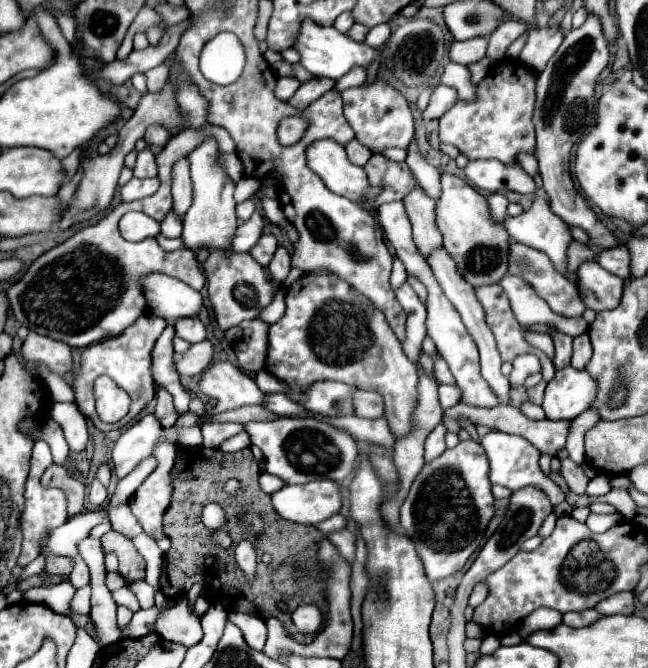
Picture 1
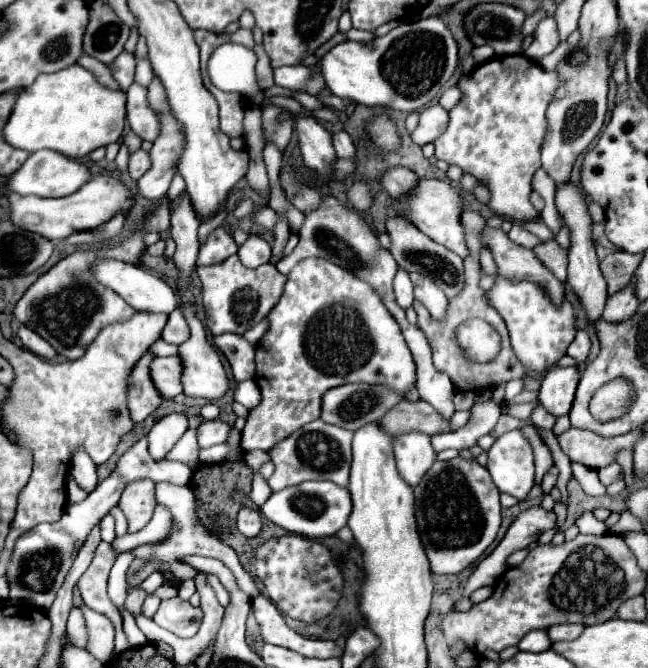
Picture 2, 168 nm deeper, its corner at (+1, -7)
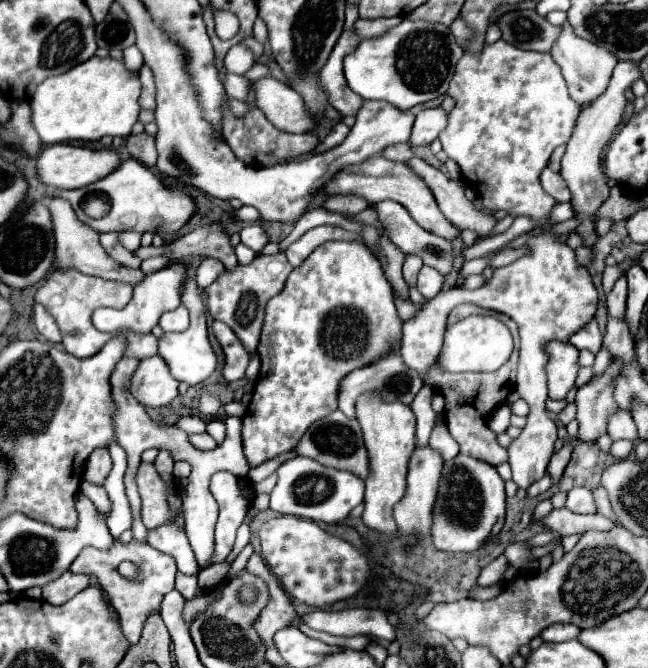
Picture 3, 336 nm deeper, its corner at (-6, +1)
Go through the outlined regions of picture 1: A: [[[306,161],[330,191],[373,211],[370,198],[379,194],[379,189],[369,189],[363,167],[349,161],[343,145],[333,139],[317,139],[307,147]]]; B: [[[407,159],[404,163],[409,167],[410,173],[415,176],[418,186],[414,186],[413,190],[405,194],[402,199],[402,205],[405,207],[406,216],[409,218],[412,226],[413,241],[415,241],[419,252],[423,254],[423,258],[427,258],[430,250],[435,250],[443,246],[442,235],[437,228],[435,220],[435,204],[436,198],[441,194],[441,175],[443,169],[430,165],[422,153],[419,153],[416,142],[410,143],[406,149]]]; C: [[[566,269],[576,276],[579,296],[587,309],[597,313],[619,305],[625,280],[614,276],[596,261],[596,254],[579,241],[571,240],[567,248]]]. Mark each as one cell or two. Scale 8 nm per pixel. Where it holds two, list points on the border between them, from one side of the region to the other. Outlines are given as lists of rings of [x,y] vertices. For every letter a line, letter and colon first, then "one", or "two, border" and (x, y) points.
A: one
B: two, border (418, 186), (426, 193), (435, 199)
C: two, border (595, 261), (592, 259), (584, 260), (572, 274)

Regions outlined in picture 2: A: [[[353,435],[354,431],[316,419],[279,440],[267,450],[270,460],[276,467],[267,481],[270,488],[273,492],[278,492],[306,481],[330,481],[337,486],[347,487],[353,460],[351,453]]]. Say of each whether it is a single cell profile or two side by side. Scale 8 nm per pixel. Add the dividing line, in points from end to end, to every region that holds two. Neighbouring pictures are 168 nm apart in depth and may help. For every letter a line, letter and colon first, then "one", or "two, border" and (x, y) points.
A: one

